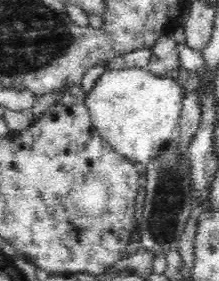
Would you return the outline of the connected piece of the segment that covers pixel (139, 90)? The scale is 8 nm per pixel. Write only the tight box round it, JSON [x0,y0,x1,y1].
[83,67,184,163]

